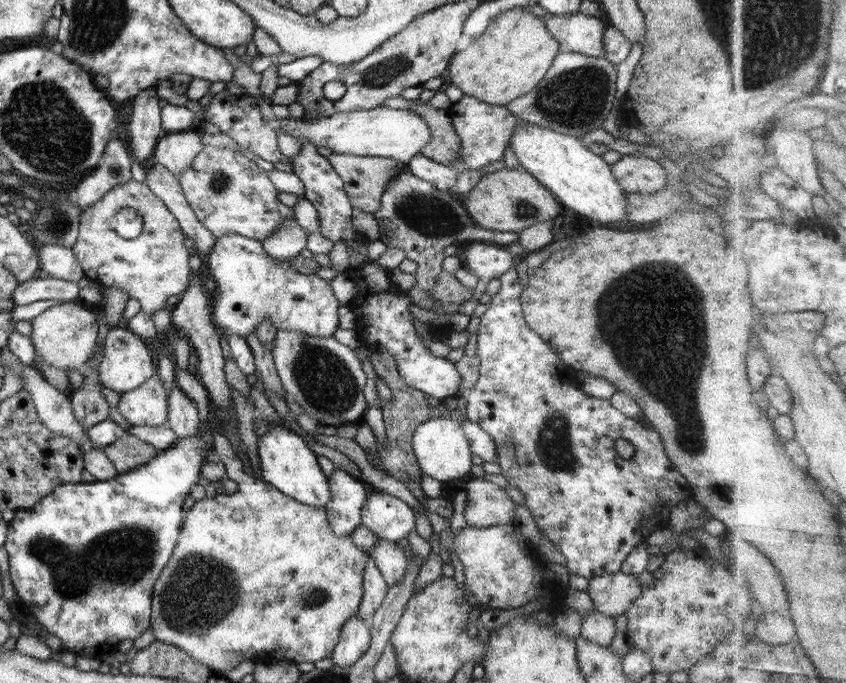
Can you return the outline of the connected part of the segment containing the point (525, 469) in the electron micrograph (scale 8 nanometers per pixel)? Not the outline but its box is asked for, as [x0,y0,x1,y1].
[459,267,693,579]

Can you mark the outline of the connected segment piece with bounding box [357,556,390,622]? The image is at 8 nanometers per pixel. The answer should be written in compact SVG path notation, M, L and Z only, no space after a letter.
M369 556L366 561L363 574L363 595L357 615L364 621L369 622L378 607L383 603L389 589L382 573L378 570L374 559Z

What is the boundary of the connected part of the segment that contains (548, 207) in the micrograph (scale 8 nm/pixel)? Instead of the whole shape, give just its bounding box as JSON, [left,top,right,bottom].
[461,166,562,235]

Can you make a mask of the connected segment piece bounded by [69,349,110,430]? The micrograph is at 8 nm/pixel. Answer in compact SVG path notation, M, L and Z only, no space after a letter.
M98 349L91 355L91 359L81 369L81 373L84 375L82 388L69 394L74 418L80 422L80 426L84 430L100 424L110 416L110 404L101 390L102 384L98 372L102 355L103 349Z

